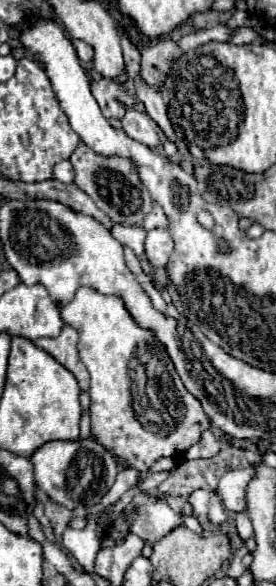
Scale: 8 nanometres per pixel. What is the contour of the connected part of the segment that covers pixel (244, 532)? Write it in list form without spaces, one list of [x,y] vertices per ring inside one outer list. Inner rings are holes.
[[[243,512],[236,514],[235,521],[238,534],[242,540],[246,541],[253,536],[252,524],[249,522],[249,520],[247,520],[247,516],[245,516]]]

